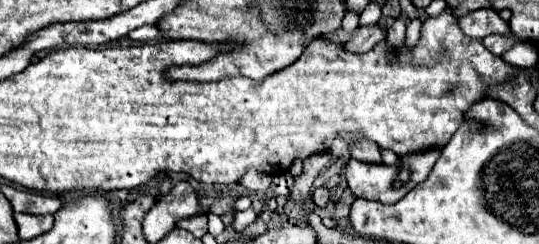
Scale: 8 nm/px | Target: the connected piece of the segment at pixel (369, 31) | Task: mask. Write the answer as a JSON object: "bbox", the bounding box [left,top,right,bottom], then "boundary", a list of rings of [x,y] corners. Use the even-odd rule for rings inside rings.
{"bbox":[344,25,386,53],"boundary":[[[374,25],[374,27],[358,27],[354,31],[354,35],[344,43],[344,51],[352,51],[352,53],[370,51],[384,37],[386,37],[386,31],[380,25]]]}

